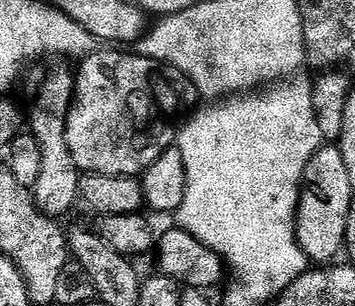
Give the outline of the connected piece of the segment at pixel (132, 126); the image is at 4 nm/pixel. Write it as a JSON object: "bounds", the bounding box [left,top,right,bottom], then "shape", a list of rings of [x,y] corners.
{"bounds":[66,49,198,177],"shape":[[[124,49],[104,50],[108,51],[93,50],[85,54],[84,64],[75,72],[76,93],[72,97],[72,108],[68,110],[66,145],[81,173],[140,177],[162,157],[164,150],[177,142],[182,124],[197,106],[198,92],[194,84],[169,63],[159,63],[135,53],[127,55]]]}

